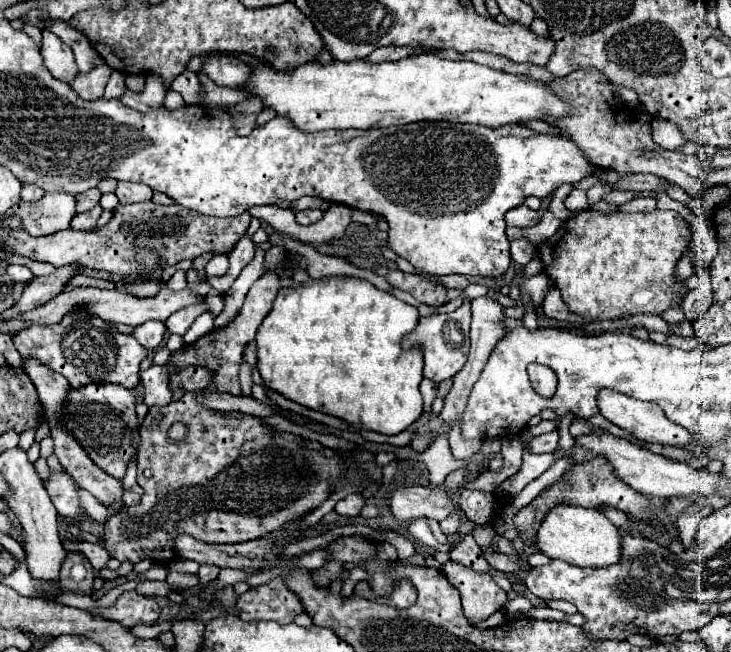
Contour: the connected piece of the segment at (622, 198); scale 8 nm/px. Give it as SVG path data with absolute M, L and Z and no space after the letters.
M614 190L608 194L605 194L602 199L606 202L611 202L611 204L615 204L616 206L621 206L628 201L632 200L637 196L637 192L634 191L619 191Z

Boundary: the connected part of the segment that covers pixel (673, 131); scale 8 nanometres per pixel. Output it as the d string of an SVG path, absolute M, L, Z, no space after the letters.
M653 118L651 132L653 132L653 142L659 144L663 150L679 150L685 144L685 136L679 130L679 126L669 120Z

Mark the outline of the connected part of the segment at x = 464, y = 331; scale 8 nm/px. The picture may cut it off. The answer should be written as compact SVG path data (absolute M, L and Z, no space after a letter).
M469 300L455 312L447 314L431 314L419 320L419 326L413 334L409 334L403 342L405 348L413 344L423 344L423 358L425 358L425 378L433 382L443 382L447 378L453 378L465 364L467 352L469 352L469 324L471 324L471 310Z

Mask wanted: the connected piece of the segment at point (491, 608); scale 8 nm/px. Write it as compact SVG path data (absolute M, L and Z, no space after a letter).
M453 560L443 564L441 570L447 576L447 580L461 592L463 612L471 624L487 620L507 602L507 592L503 592L485 572L477 572Z

